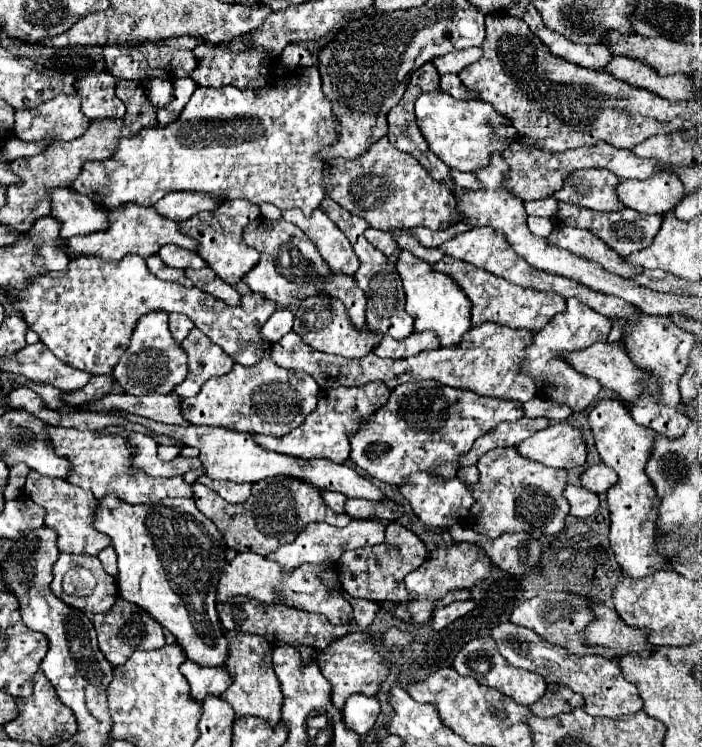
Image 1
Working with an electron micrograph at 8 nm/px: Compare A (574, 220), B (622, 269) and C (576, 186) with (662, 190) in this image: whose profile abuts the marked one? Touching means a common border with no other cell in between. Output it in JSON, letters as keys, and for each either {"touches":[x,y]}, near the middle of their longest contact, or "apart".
{"A":{"touches":[641,212]},"B":"apart","C":{"touches":[617,196]}}

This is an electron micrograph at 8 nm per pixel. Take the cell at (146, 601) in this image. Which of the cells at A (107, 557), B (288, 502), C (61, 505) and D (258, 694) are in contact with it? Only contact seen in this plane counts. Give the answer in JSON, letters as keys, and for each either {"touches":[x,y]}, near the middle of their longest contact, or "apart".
{"A":{"touches":[116,559]},"B":{"touches":[211,521]},"C":{"touches":[97,529]},"D":{"touches":[228,648]}}

